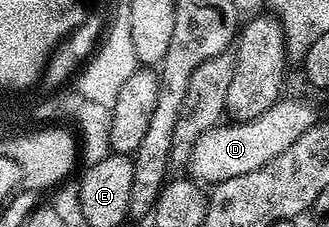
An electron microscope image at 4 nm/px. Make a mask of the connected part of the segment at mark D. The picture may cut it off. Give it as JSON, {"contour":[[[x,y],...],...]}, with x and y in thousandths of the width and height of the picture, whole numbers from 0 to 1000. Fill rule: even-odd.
{"contour":[[[872,432],[848,436],[830,471],[805,485],[805,502],[793,502],[766,529],[669,542],[657,559],[623,573],[599,608],[562,727],[565,771],[608,815],[650,819],[696,784],[720,784],[720,767],[757,767],[757,749],[781,749],[793,731],[805,731],[805,714],[842,696],[842,678],[878,661],[878,643],[903,608],[915,608],[915,590],[945,559],[948,542],[951,507],[945,511],[942,485],[927,463],[906,458],[897,441],[872,441]]]}

